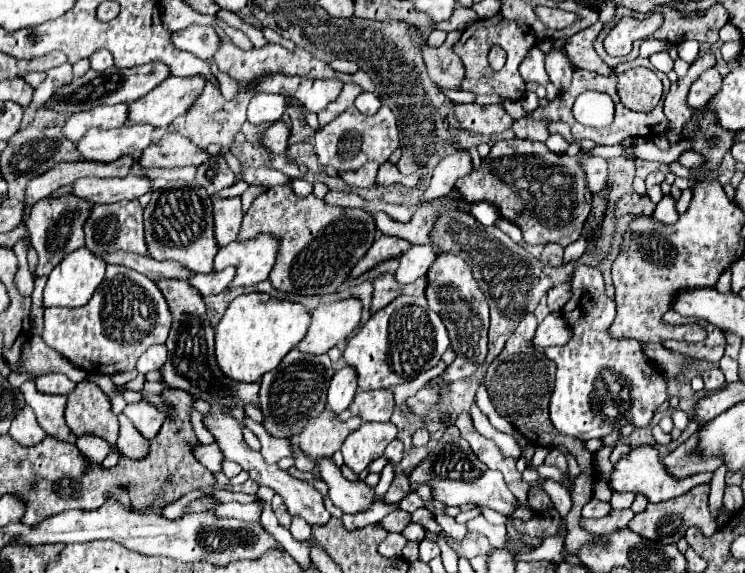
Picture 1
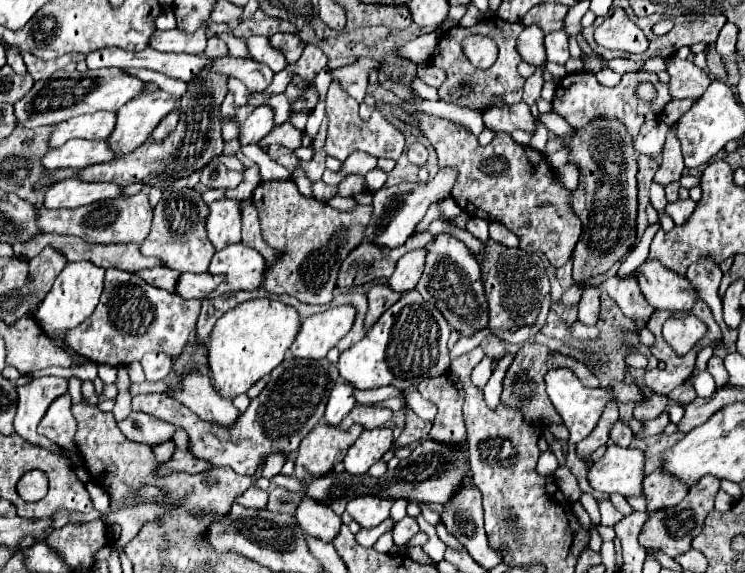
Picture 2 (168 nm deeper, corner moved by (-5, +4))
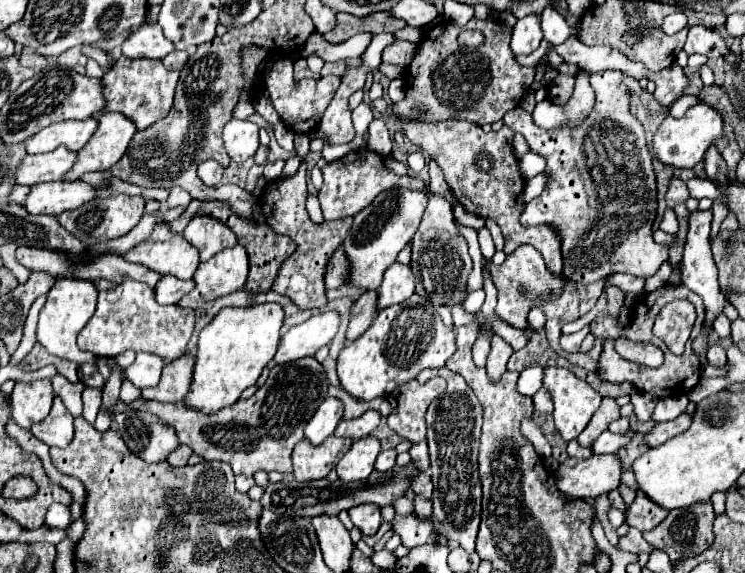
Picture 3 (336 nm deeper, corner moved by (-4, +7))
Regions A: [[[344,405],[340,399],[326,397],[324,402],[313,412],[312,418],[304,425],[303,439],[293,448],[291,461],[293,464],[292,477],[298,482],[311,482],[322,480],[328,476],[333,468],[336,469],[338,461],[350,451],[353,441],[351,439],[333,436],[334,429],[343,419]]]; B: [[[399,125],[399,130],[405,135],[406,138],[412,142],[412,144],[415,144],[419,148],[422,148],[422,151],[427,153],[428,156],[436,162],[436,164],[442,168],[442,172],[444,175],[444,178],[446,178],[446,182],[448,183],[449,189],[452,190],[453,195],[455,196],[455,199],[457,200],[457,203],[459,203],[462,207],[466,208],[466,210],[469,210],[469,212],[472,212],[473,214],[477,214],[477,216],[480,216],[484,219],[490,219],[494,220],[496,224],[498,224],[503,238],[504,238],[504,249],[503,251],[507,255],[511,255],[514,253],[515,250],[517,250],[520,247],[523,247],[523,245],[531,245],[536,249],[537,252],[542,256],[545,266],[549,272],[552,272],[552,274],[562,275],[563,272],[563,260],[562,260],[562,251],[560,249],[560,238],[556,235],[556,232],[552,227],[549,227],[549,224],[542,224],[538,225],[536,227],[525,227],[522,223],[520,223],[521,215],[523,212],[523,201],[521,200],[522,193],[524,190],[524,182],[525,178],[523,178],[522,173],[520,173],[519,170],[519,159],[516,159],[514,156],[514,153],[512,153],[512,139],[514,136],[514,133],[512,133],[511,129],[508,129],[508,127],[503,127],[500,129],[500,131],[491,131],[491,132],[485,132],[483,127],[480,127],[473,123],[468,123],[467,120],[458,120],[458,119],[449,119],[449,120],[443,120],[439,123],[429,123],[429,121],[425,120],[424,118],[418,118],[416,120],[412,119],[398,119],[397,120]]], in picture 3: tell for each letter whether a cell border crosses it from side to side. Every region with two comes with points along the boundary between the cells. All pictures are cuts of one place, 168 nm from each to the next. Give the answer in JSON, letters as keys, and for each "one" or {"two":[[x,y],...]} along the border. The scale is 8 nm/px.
{"A":{"two":[[332,435],[314,446],[305,438],[303,439]]},"B":"one"}

